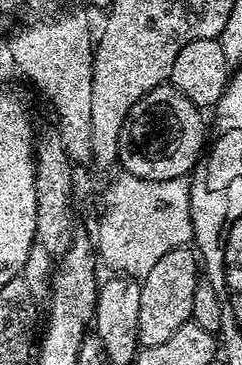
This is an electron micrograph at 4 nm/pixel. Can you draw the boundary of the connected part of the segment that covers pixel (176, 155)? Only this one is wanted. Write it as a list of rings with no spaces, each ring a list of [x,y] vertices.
[[[175,86],[151,87],[132,104],[120,128],[117,165],[122,165],[125,173],[144,180],[172,180],[189,175],[204,150],[202,114]]]

